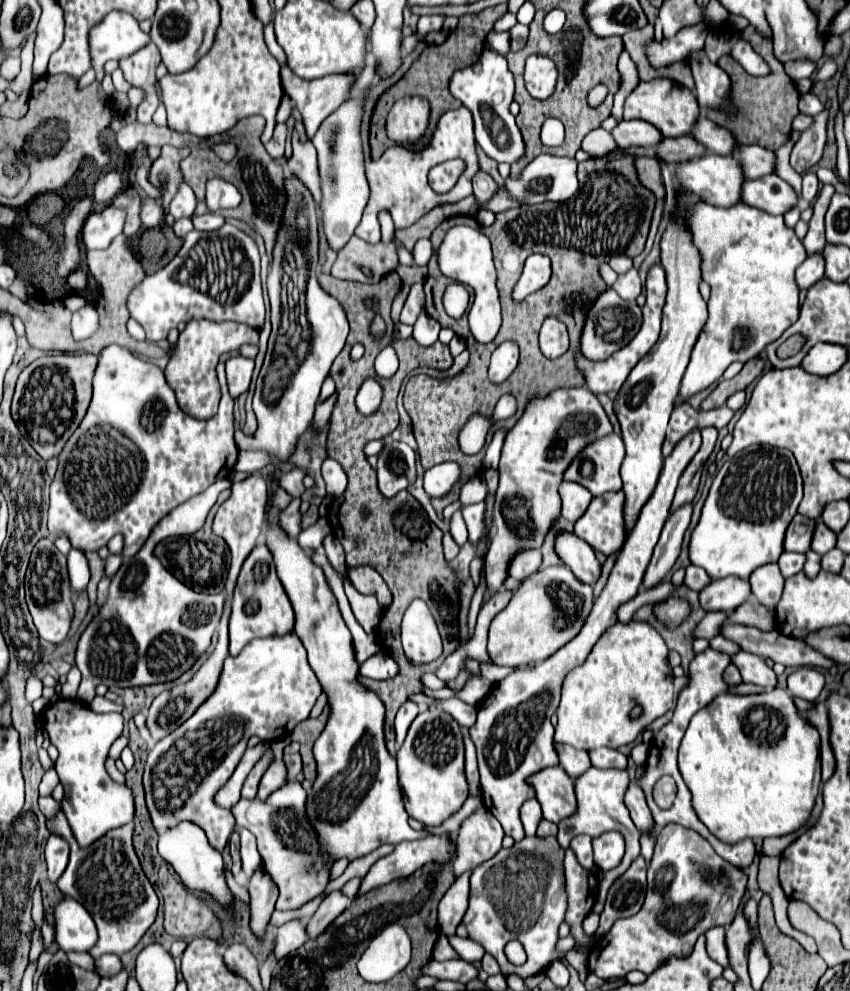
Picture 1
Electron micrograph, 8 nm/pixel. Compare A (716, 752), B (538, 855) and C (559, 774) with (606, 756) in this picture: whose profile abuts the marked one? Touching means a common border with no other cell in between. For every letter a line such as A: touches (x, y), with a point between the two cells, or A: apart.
A: apart
B: apart
C: apart

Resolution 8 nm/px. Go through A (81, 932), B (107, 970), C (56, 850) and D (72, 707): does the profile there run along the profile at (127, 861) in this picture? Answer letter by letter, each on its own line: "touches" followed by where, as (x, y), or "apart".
A: touches (90, 916)
B: touches (107, 954)
C: touches (69, 852)
D: touches (95, 840)

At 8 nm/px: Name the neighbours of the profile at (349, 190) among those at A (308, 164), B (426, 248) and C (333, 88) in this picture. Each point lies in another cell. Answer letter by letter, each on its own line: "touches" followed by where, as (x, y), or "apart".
A: touches (320, 181)
B: apart
C: touches (328, 116)

